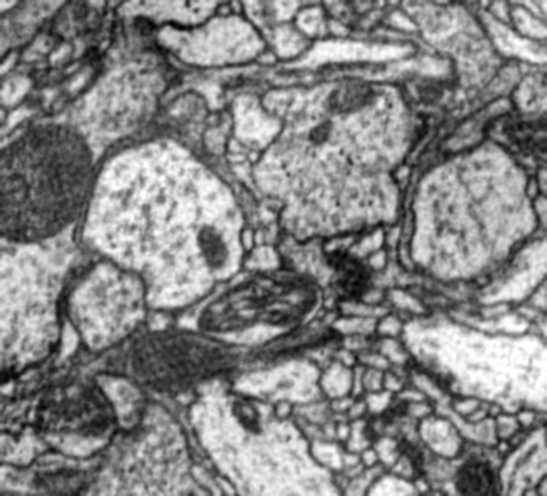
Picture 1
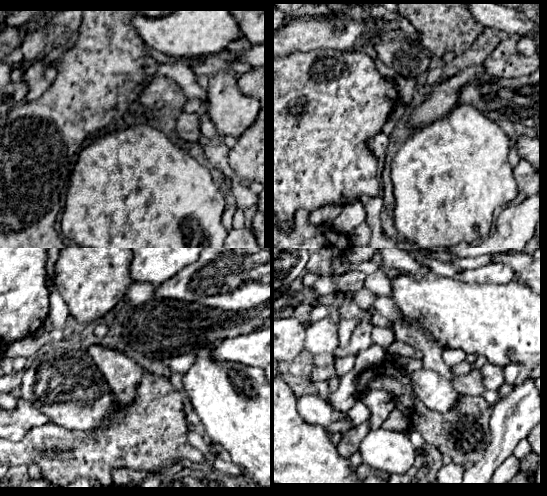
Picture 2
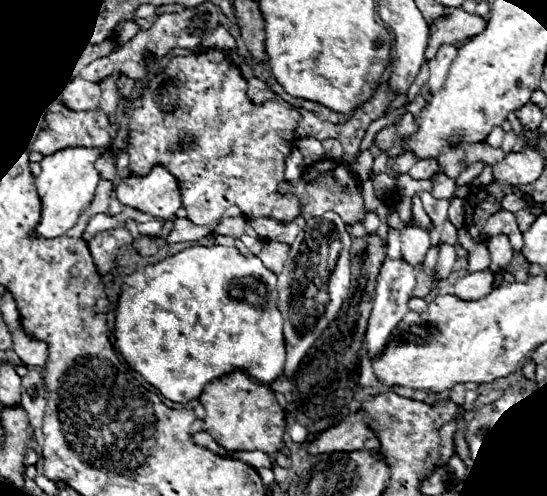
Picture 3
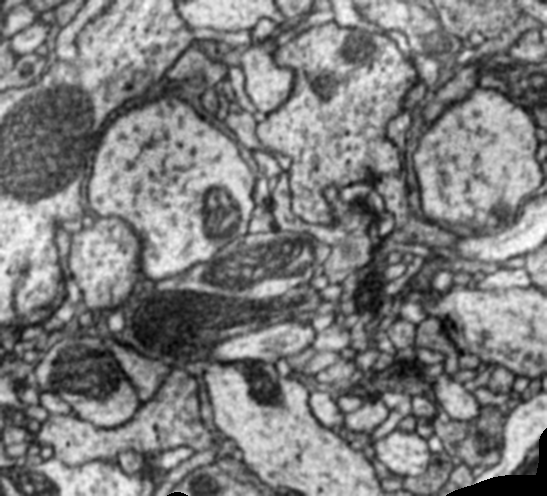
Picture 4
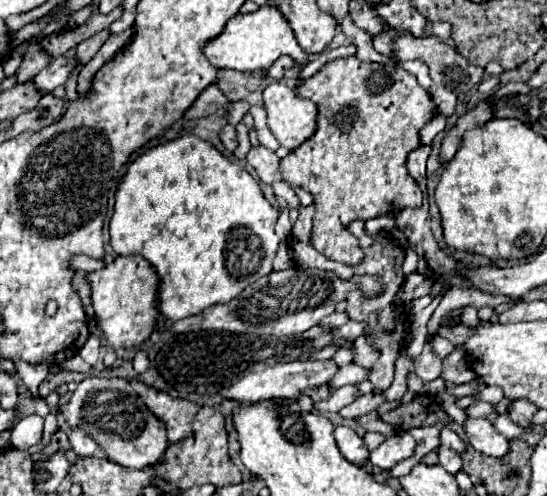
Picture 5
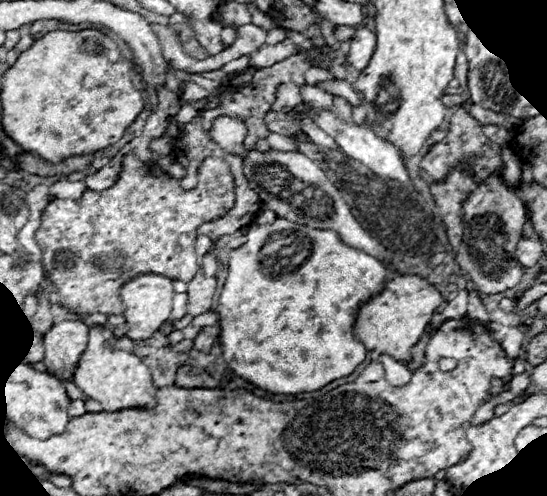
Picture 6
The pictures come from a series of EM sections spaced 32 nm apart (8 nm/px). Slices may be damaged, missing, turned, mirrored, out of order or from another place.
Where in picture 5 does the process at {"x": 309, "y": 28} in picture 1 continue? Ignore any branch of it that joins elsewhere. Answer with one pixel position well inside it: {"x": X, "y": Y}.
{"x": 335, "y": 3}

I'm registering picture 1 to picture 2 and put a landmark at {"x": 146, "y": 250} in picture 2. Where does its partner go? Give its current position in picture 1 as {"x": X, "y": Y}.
{"x": 159, "y": 283}

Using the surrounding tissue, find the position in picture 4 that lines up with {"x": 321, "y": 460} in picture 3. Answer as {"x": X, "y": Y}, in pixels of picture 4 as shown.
{"x": 102, "y": 354}

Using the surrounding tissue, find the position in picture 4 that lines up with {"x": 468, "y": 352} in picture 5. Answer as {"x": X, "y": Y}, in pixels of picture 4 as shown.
{"x": 444, "y": 319}

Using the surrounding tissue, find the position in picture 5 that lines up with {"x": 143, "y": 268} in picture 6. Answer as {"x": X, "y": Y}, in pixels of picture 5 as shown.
{"x": 321, "y": 136}

